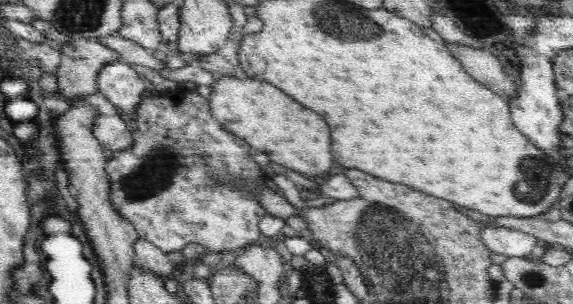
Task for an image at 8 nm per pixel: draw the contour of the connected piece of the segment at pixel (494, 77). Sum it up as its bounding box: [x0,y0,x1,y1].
[444,43,516,102]

